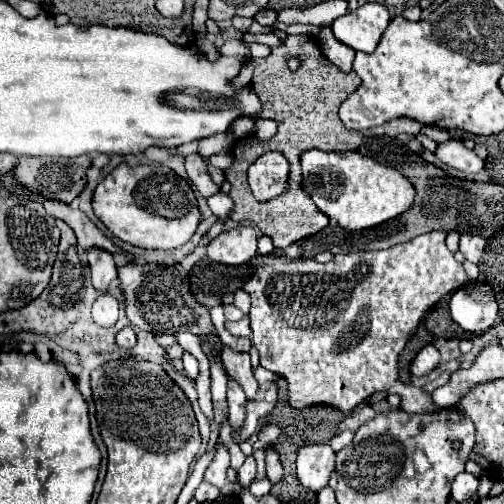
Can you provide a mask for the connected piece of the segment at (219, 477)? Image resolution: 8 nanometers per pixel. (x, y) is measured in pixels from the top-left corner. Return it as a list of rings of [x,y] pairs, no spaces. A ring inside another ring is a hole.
[[[220,442],[220,444],[218,444],[218,452],[216,452],[212,464],[208,466],[206,474],[204,474],[204,480],[210,482],[212,486],[216,486],[222,494],[240,494],[242,488],[240,488],[236,482],[230,484],[228,478],[226,478],[228,466],[230,466],[230,454],[228,454],[228,450],[224,448],[224,444]]]

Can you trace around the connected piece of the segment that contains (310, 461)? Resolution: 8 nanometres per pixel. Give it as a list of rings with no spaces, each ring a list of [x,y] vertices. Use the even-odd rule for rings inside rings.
[[[308,444],[300,448],[298,460],[296,460],[300,482],[312,492],[320,492],[322,488],[326,488],[334,472],[334,460],[336,460],[336,454],[330,446]]]

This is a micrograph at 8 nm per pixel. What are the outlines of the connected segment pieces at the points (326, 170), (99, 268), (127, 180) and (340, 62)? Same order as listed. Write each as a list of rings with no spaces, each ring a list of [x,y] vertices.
[[[318,148],[306,150],[300,154],[300,168],[302,168],[302,188],[310,194],[316,208],[324,212],[328,218],[336,220],[338,226],[346,230],[364,230],[382,224],[406,212],[414,202],[414,188],[398,170],[390,166],[382,166],[376,160],[354,150],[352,152],[324,152]]]
[[[92,248],[88,252],[88,264],[92,270],[92,286],[100,292],[106,292],[110,282],[116,278],[114,258],[108,252],[102,252],[100,248]]]
[[[162,164],[116,166],[96,186],[92,196],[92,208],[98,220],[116,238],[146,250],[170,250],[186,244],[200,222],[198,204],[190,184]]]
[[[328,26],[320,30],[320,34],[318,34],[318,42],[320,42],[322,54],[324,54],[334,66],[340,66],[342,72],[350,72],[350,70],[352,70],[354,50],[352,50],[350,46],[346,46],[346,44],[338,42]]]

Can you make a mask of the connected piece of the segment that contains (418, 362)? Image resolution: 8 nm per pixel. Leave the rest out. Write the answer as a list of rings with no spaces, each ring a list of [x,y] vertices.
[[[428,344],[428,346],[424,346],[424,348],[416,354],[416,358],[412,360],[410,372],[412,372],[414,376],[424,376],[424,374],[432,372],[432,370],[438,366],[438,362],[440,362],[440,352],[438,352],[432,344]]]

